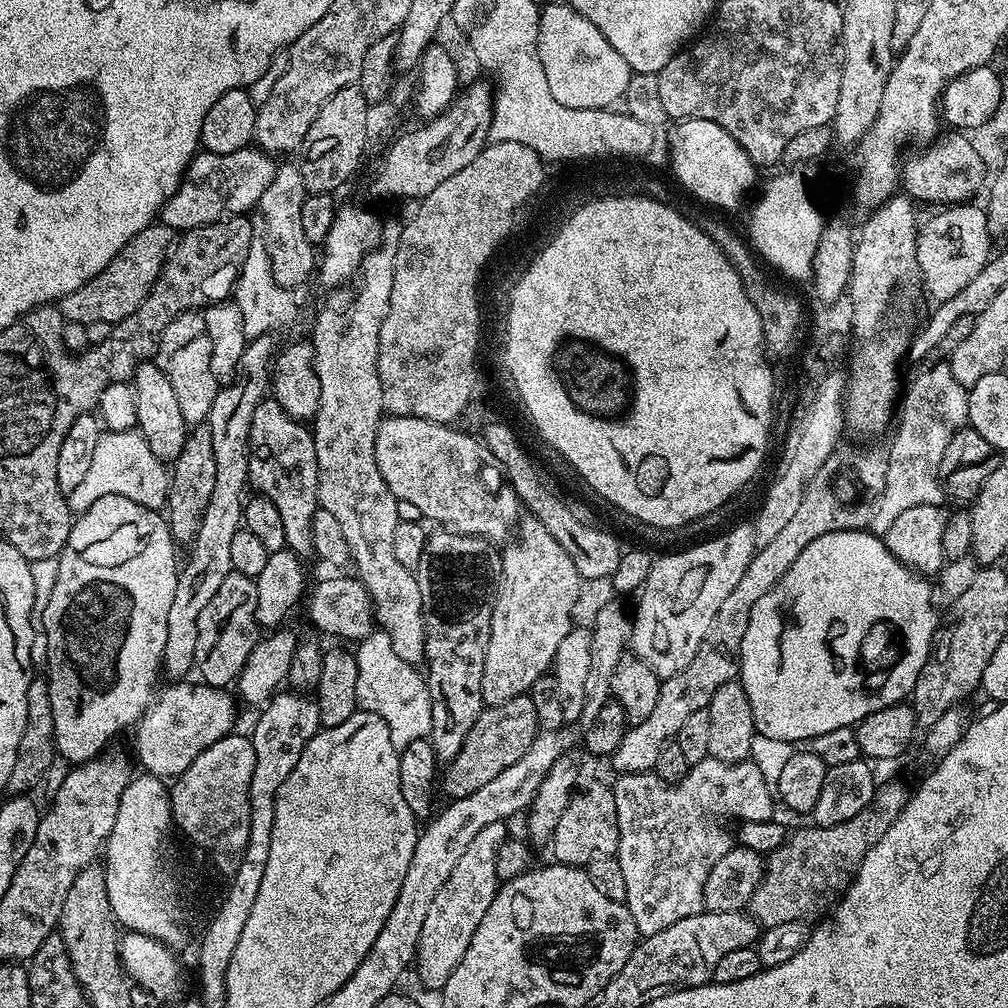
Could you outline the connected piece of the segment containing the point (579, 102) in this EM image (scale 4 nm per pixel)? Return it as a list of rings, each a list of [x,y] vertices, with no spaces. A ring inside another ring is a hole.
[[[566,2],[546,4],[541,9],[536,49],[550,94],[562,106],[571,109],[608,108],[625,97],[632,75],[629,64],[592,22]]]

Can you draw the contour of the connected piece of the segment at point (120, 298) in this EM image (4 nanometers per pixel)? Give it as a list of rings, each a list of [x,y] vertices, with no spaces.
[[[153,222],[134,234],[134,238],[130,238],[130,242],[126,242],[126,246],[118,250],[116,257],[98,275],[90,278],[90,282],[78,286],[74,294],[66,294],[58,301],[65,321],[84,325],[90,322],[110,322],[114,325],[130,318],[130,314],[134,314],[134,310],[138,310],[138,306],[142,306],[142,302],[150,294],[173,244],[172,229],[159,222]]]

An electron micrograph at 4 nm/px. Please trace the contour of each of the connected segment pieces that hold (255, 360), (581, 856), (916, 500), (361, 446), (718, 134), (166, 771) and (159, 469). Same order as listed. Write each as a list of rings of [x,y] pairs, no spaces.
[[[271,335],[259,336],[253,340],[249,340],[245,344],[242,350],[242,358],[238,362],[238,370],[236,371],[236,379],[231,384],[225,384],[220,389],[220,393],[214,398],[214,406],[210,406],[210,414],[207,418],[207,426],[210,430],[210,439],[212,445],[214,445],[214,463],[215,463],[215,477],[214,477],[214,490],[210,494],[210,502],[206,506],[206,510],[202,514],[202,522],[198,526],[198,534],[195,540],[190,545],[190,551],[192,554],[189,556],[188,561],[183,561],[182,567],[179,569],[176,577],[176,589],[174,590],[174,602],[170,602],[170,614],[166,618],[166,650],[164,651],[164,659],[162,661],[162,672],[166,677],[168,676],[180,676],[176,678],[184,678],[189,671],[193,671],[196,659],[194,658],[194,646],[198,643],[198,614],[202,614],[202,610],[206,607],[206,602],[210,602],[210,598],[214,598],[214,590],[218,590],[218,586],[222,586],[222,582],[225,580],[232,570],[232,563],[230,562],[230,542],[234,538],[234,534],[242,527],[242,521],[244,518],[244,501],[246,499],[246,493],[249,491],[250,485],[248,482],[248,439],[250,438],[250,422],[254,422],[254,410],[258,410],[261,400],[265,399],[266,393],[270,388],[270,369],[274,359],[274,353],[277,351],[278,344],[275,344]]]
[[[606,783],[596,784],[585,792],[577,791],[572,800],[562,810],[562,818],[558,818],[558,826],[552,831],[550,845],[557,861],[562,864],[586,866],[594,862],[594,858],[615,856],[620,841],[618,830],[618,810],[614,806],[614,794]]]
[[[951,363],[936,364],[913,378],[912,385],[909,388],[907,385],[898,408],[896,433],[894,428],[891,433],[892,444],[887,445],[886,486],[876,501],[876,509],[867,531],[883,537],[884,532],[890,530],[894,518],[898,518],[898,514],[903,514],[910,506],[945,503],[944,490],[940,487],[942,454],[946,454],[950,438],[954,438],[956,431],[967,424],[968,388],[960,384],[958,378],[954,378]]]
[[[348,300],[345,304],[324,308],[317,314],[310,343],[318,370],[318,386],[322,386],[322,398],[318,402],[316,419],[311,430],[314,450],[318,454],[319,507],[330,510],[330,514],[334,514],[339,523],[352,551],[355,575],[364,583],[372,599],[375,623],[387,632],[391,644],[394,645],[394,654],[398,654],[402,662],[420,666],[425,663],[422,594],[418,591],[415,571],[402,566],[402,562],[394,558],[394,530],[398,530],[400,525],[397,499],[394,494],[390,494],[386,478],[382,478],[382,470],[378,470],[378,462],[374,458],[378,426],[385,415],[382,382],[378,378],[378,346],[387,308],[384,304],[356,306],[354,301]]]
[[[677,120],[671,127],[668,156],[672,159],[672,172],[690,195],[716,208],[736,208],[743,202],[744,195],[757,187],[757,165],[722,126],[705,120]]]
[[[180,682],[177,688],[168,688],[148,709],[144,712],[144,717],[140,720],[140,725],[136,728],[136,752],[135,759],[138,761],[145,773],[149,776],[159,776],[161,778],[175,778],[183,774],[186,766],[206,750],[206,746],[214,746],[218,738],[229,735],[233,731],[232,723],[236,720],[237,701],[227,695],[224,690],[213,690],[207,684],[197,683],[197,688],[191,688],[190,685]]]
[[[108,430],[98,438],[98,446],[94,446],[94,462],[90,462],[90,470],[84,475],[82,483],[73,492],[67,493],[68,507],[79,514],[94,506],[98,498],[118,494],[122,498],[130,498],[130,502],[138,502],[138,506],[160,510],[168,502],[169,479],[170,472],[165,461],[154,458],[150,446],[146,446],[146,438],[142,438],[138,430]]]

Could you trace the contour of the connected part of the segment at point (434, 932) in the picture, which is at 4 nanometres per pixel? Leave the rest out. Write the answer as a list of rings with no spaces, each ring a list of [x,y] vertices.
[[[491,824],[471,840],[462,858],[458,858],[450,878],[446,878],[442,890],[438,890],[434,897],[426,922],[422,922],[422,938],[418,938],[414,972],[420,975],[421,982],[428,988],[444,989],[458,962],[462,962],[462,954],[466,954],[466,946],[470,946],[470,938],[474,938],[474,930],[478,930],[478,922],[482,922],[482,914],[486,914],[486,910],[490,910],[490,902],[494,902],[496,890],[502,883],[496,873],[496,851],[506,839],[502,829],[500,824]]]

